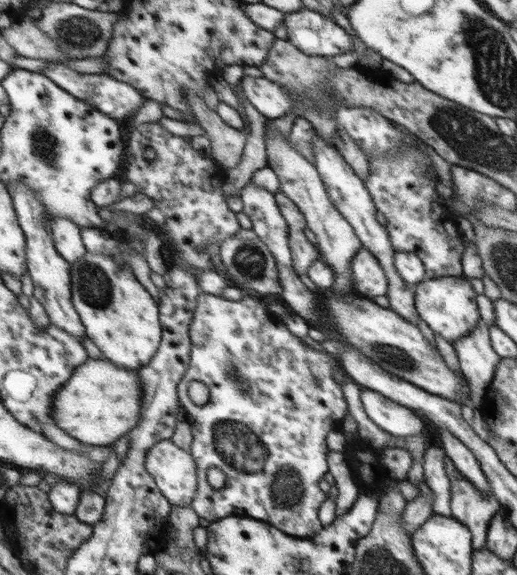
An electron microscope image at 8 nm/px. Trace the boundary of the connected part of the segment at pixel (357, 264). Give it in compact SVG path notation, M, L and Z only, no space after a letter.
M364 248L357 252L352 262L352 271L352 283L359 296L372 299L388 294L388 275L377 257L369 250Z

